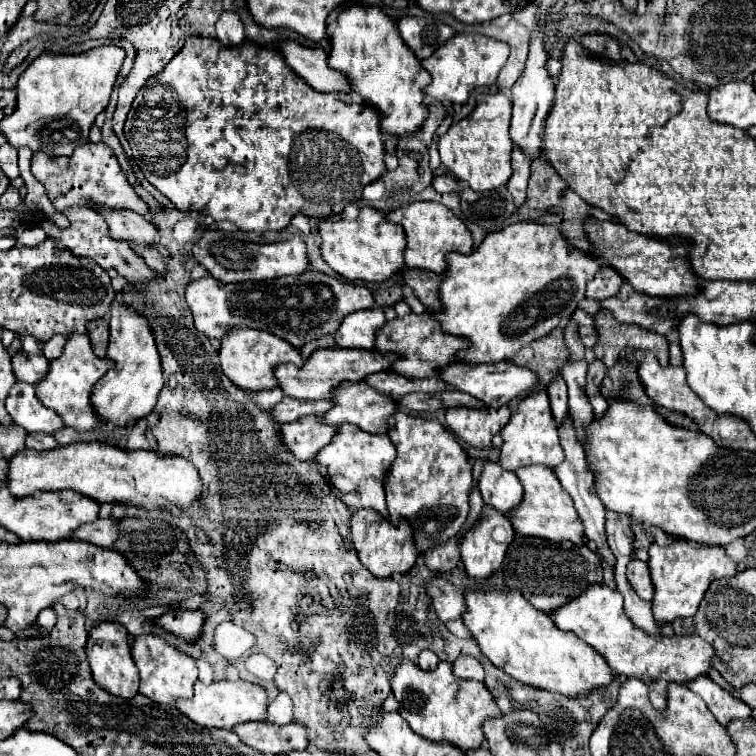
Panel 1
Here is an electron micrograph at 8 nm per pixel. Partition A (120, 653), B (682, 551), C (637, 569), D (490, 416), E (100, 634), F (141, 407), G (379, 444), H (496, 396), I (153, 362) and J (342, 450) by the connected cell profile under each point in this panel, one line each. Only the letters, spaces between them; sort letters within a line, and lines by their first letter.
A E
B
C
D
F I
G J
H

